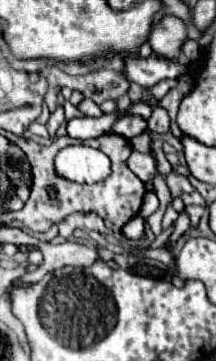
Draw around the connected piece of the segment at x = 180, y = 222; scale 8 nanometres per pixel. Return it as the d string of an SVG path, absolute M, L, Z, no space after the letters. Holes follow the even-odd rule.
M181 211L181 215L178 216L177 220L173 225L173 235L171 235L171 239L169 239L169 243L173 245L189 227L191 227L191 221L189 221L189 215L185 213L185 211ZM177 225L177 226L175 226Z

